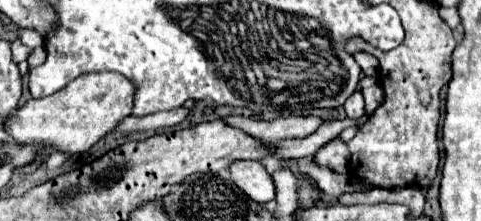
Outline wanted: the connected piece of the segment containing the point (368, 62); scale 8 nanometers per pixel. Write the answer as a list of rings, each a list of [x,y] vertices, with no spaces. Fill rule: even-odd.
[[[355,53],[353,57],[355,57],[355,61],[359,63],[359,67],[363,69],[365,75],[377,75],[379,61],[375,61],[373,55],[369,55],[369,53]]]

